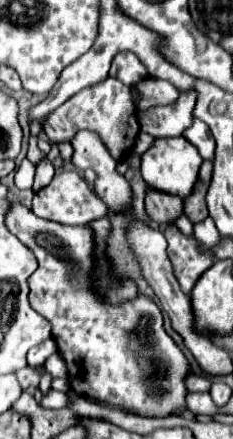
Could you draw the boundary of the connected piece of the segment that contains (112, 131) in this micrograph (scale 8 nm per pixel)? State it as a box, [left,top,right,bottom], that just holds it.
[43,77,139,161]

